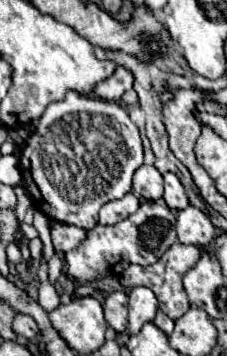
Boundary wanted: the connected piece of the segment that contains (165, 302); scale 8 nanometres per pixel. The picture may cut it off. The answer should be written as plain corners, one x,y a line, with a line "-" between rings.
177,242
163,254
163,258
159,258
159,262
155,262
151,266
145,266
145,268
141,268
137,264
131,264
129,268
125,268
119,282
125,288
135,288
135,286
151,288
155,292
157,300
159,300
161,312
165,312
169,318
177,320
189,310
189,300
187,300
187,294
183,290
183,276
197,264
199,256
201,256
201,252
199,252
197,246
185,246
185,244

